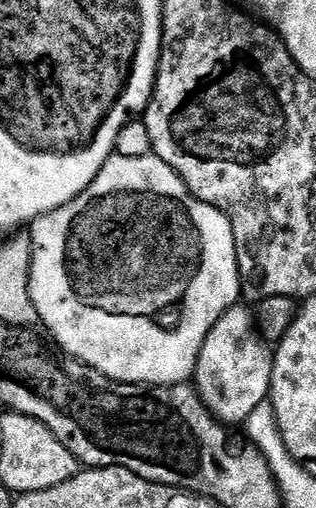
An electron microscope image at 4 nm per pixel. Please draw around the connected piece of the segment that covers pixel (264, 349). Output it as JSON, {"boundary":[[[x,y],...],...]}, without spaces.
{"boundary":[[[242,306],[230,307],[218,319],[201,349],[194,374],[195,384],[201,392],[220,391],[222,401],[214,405],[215,418],[229,426],[248,420],[258,405],[269,400],[274,384],[275,354],[263,338],[251,337],[256,317],[253,310],[251,313]]]}

